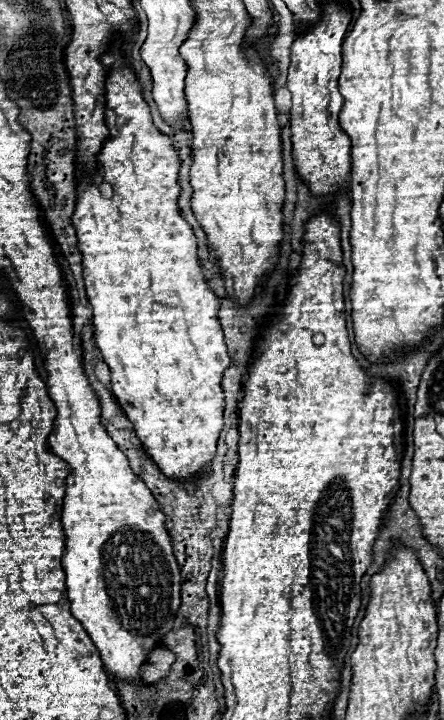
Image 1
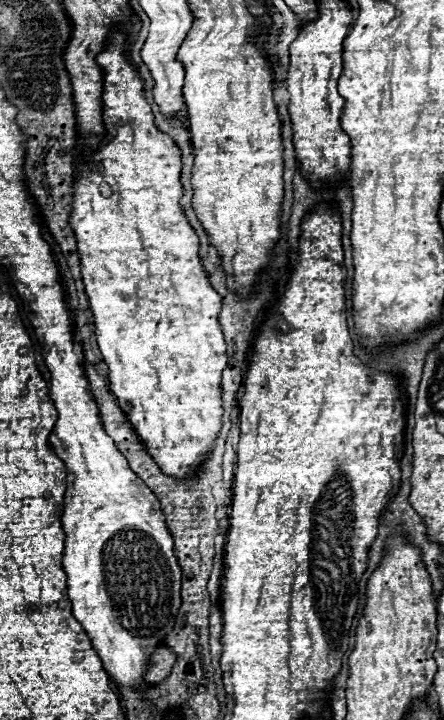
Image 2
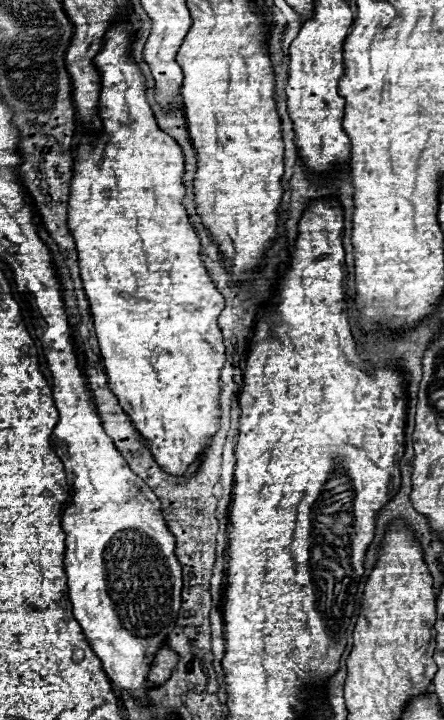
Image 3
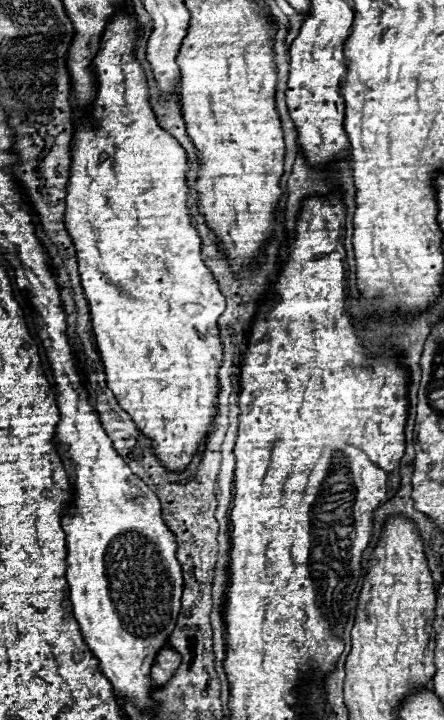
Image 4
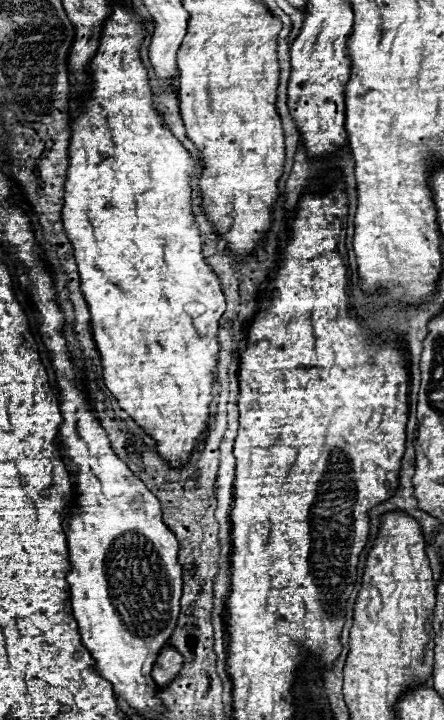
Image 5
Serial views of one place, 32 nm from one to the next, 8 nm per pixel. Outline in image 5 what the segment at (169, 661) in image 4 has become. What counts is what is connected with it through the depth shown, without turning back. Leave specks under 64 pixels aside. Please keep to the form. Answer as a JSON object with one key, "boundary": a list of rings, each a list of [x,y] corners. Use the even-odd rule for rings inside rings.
{"boundary":[[[164,648],[156,658],[152,678],[158,686],[166,686],[168,682],[172,682],[176,678],[180,668],[182,668],[182,654],[178,654],[172,648]]]}

